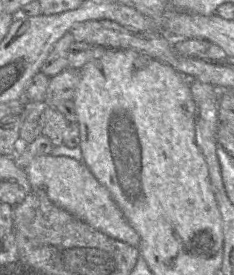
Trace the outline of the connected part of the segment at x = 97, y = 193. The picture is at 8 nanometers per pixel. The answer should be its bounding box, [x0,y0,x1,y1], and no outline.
[24,154,139,246]

